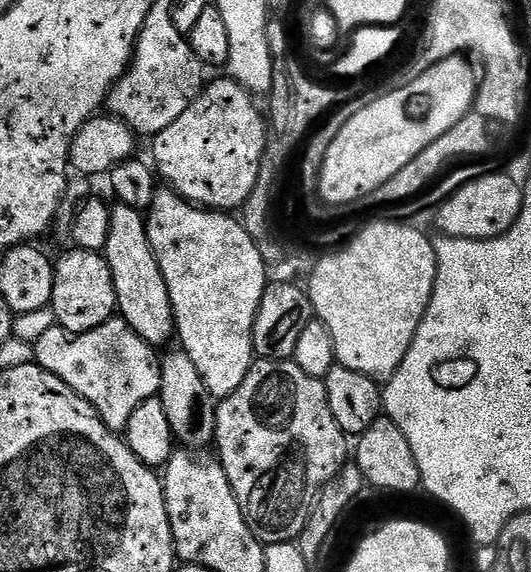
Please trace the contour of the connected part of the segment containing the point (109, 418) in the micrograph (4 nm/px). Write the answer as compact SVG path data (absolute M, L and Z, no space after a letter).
M112 318L96 326L96 330L80 332L77 335L55 326L45 331L33 346L36 363L44 370L56 374L56 378L63 380L76 395L92 405L98 411L98 417L116 434L125 433L128 418L132 418L132 410L136 410L140 402L157 396L160 390L162 361L155 345L144 342L144 338L140 338L136 330L132 330L132 326L128 326L128 322L121 318Z

